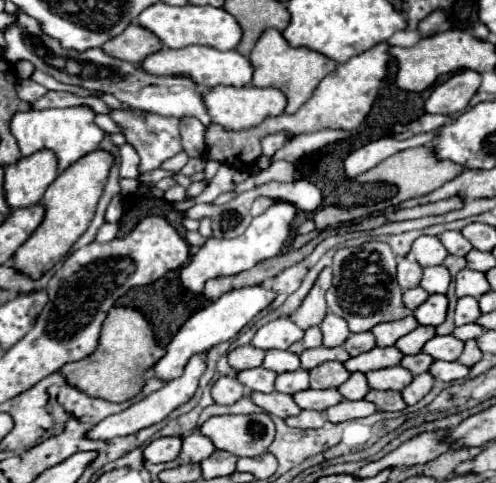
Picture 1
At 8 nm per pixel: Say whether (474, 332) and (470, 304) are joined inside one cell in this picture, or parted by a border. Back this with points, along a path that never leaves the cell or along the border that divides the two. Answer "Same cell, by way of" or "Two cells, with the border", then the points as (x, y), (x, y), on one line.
Two cells, with the border (455, 326), (462, 326), (467, 325), (468, 323), (476, 322)

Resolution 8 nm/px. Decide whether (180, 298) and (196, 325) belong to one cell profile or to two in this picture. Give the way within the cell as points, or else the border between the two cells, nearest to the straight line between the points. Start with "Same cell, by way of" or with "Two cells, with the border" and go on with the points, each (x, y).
Two cells, with the border (165, 348), (172, 341), (172, 337), (176, 335), (177, 330), (180, 330), (180, 327), (194, 313), (207, 307), (209, 302)

